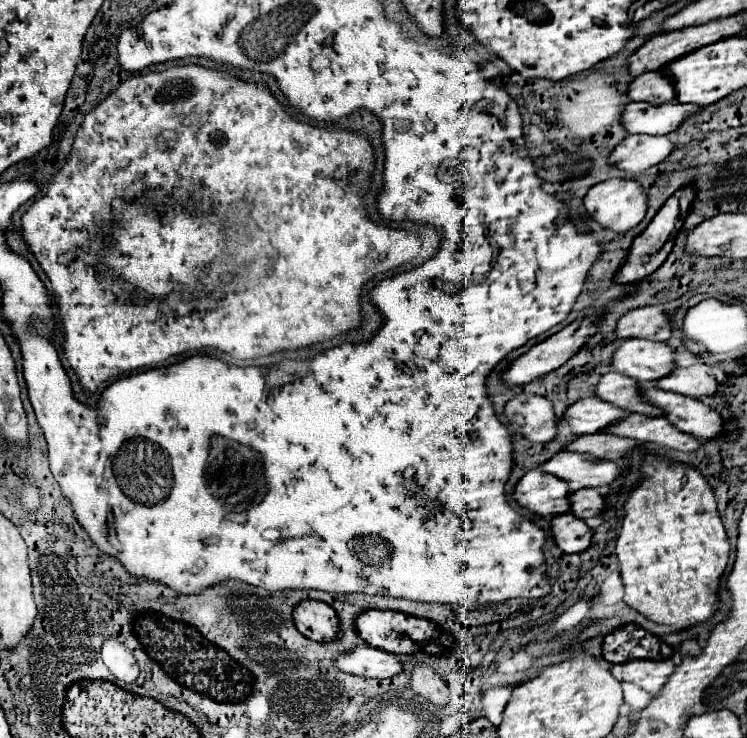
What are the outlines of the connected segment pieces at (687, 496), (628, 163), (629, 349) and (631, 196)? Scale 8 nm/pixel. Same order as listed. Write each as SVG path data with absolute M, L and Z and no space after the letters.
M646 454L640 464L640 472L644 476L628 494L624 504L626 516L616 540L624 602L658 624L668 624L674 630L682 630L696 622L704 622L714 614L718 582L728 564L730 542L716 506L714 492L708 480L696 468Z
M636 134L626 136L608 156L608 162L618 170L638 174L646 168L658 164L672 152L672 142L666 136L648 136Z
M630 338L622 340L614 352L610 368L634 378L636 382L650 382L660 376L668 376L674 368L674 354L666 342Z
M610 178L594 184L584 196L586 214L612 232L634 228L646 214L646 194L626 178Z

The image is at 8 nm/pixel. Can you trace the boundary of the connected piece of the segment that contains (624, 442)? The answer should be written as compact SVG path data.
M598 432L598 434L578 436L574 442L566 444L564 450L584 452L584 454L590 454L590 456L602 458L602 460L618 460L638 444L640 442L634 442L634 440L628 440L628 438L618 438L618 436L612 436L612 434Z

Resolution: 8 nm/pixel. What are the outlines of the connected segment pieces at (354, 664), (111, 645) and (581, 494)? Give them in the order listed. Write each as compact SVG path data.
M356 646L348 652L340 652L334 658L334 666L342 672L368 678L392 678L402 670L398 656L372 646Z
M106 640L100 650L102 662L106 668L122 682L134 682L138 676L138 664L136 658L118 642L118 640Z
M574 490L570 492L568 500L570 500L570 514L582 520L596 516L604 508L604 498L596 490Z

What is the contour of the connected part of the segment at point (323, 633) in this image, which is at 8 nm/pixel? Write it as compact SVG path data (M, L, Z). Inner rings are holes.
M302 600L294 612L294 626L310 640L328 642L338 636L338 620L332 606L316 600Z

